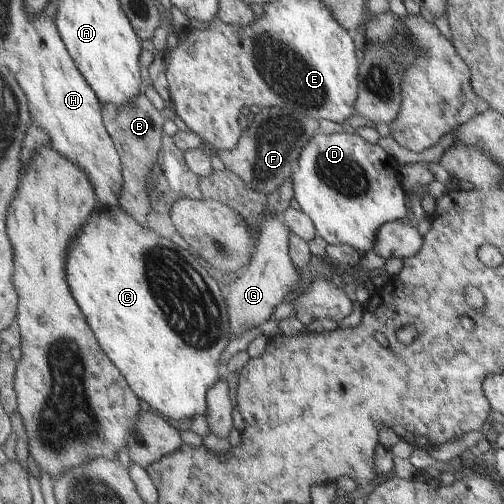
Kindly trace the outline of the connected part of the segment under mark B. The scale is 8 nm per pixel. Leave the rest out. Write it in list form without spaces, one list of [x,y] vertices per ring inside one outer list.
[[[139,92],[128,108],[122,108],[121,105],[101,103],[101,114],[105,128],[111,136],[111,140],[116,143],[117,150],[120,151],[120,157],[123,162],[124,181],[117,198],[121,210],[125,210],[129,216],[137,219],[143,226],[148,226],[147,216],[153,212],[149,194],[147,194],[147,175],[153,168],[157,159],[156,153],[160,151],[163,133],[163,121],[165,120],[162,112],[159,112],[147,94]]]

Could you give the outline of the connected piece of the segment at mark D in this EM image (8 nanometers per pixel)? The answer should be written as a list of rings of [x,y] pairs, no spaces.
[[[343,131],[332,134],[317,132],[301,153],[292,179],[294,198],[311,218],[316,226],[316,232],[326,243],[337,246],[349,244],[351,248],[362,253],[372,251],[376,245],[380,226],[393,221],[402,221],[403,216],[407,216],[404,190],[399,188],[399,182],[395,180],[393,166],[387,162],[387,158],[381,158],[381,154],[385,152],[379,145],[369,144],[357,133],[348,134]]]

